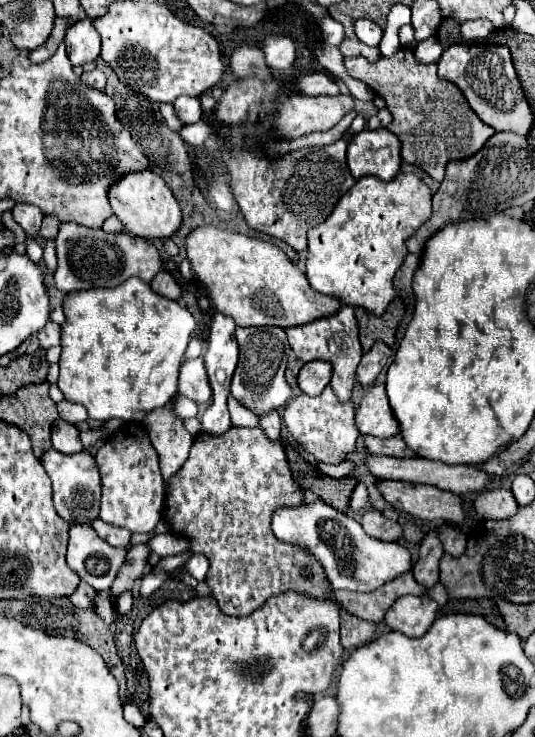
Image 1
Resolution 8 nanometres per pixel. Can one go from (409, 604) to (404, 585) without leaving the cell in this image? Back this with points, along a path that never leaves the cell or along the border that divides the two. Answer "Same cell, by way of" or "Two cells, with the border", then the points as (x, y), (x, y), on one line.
Two cells, with the border (383, 621), (390, 607), (404, 595), (427, 596), (437, 601), (440, 607)

